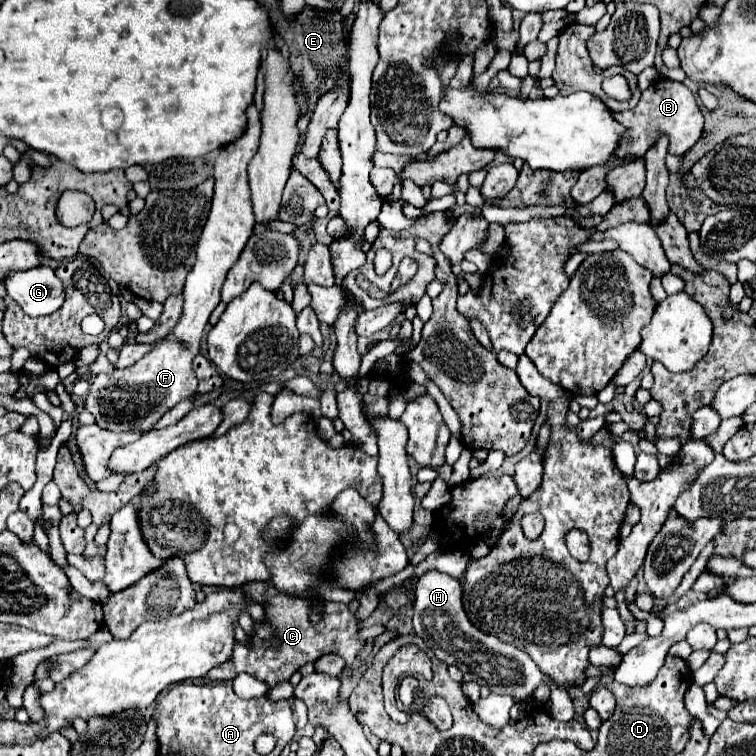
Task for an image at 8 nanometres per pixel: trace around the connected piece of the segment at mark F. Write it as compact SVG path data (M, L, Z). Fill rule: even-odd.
M255 105L247 109L247 129L239 141L227 143L213 161L215 169L215 195L211 213L203 227L197 243L197 261L183 289L183 313L175 329L165 335L165 341L157 343L149 353L145 353L133 367L115 369L111 373L101 373L93 379L83 407L95 417L95 423L103 429L117 433L137 431L147 433L153 425L179 401L193 395L197 389L197 377L191 369L193 359L199 355L199 341L213 310L221 301L221 287L225 283L227 271L239 259L247 239L255 227L255 215L251 207L251 193L247 183L247 165L257 153L261 135L259 111Z

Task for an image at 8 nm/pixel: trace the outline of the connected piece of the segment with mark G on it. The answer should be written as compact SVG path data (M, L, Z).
M29 269L11 273L5 289L29 317L55 313L65 301L65 289L53 269Z

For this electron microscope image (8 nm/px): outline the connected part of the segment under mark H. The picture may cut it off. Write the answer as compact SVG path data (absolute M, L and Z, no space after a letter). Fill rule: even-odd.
M427 571L417 579L417 597L413 605L413 629L425 641L425 645L435 653L437 659L445 661L447 665L457 665L469 679L491 689L491 693L511 695L519 703L523 703L529 695L533 695L535 687L545 683L553 687L553 681L539 671L539 667L531 661L531 657L517 647L503 643L501 639L481 633L467 617L463 609L463 589L461 583L447 573L441 571Z

